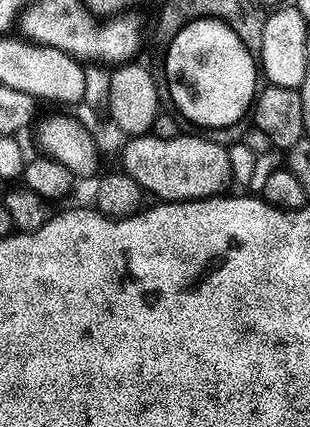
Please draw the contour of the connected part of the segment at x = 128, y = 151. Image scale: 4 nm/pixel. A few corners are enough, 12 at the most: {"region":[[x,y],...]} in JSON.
{"region":[[207,135],[125,139],[120,160],[160,202],[209,200],[232,180]]}

